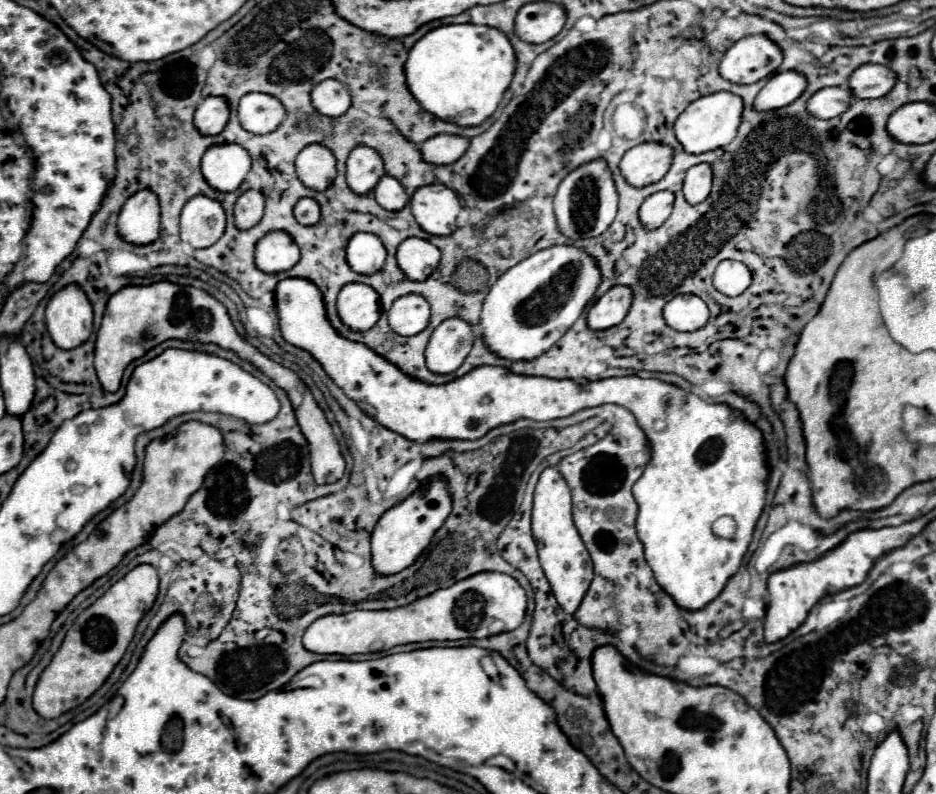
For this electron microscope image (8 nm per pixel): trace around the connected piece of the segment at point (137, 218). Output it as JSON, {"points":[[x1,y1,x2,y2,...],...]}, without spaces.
{"points":[[152,190,132,194,118,216,118,230,126,242,150,244,160,236,160,204]]}

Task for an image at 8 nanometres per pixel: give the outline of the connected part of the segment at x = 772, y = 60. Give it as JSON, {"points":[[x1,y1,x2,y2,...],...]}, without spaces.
{"points":[[754,34,728,48,720,62,720,74,736,84,754,84,776,72,780,64,780,46,766,34]]}

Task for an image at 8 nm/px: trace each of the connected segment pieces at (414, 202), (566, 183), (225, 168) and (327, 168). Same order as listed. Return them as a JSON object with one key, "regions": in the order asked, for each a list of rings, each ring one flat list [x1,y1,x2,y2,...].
{"regions":[[[428,184,412,194,410,208,422,230,444,236,456,230,456,216,462,210,462,204,448,186]],[[604,158,584,162,572,172,568,172,568,176,560,182,554,196,558,230,572,240,602,234,614,222,616,208,618,208,618,192,612,178,612,170,608,168,608,162]],[[236,142,214,144,202,156,202,174,206,182,220,192,236,190,250,172,250,166,252,158,248,150]],[[322,144,306,146,296,158,298,178,314,190,326,190,336,178,336,158,330,148]]]}

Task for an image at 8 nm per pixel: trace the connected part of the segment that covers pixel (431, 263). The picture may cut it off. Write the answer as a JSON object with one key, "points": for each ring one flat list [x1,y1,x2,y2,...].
{"points":[[406,238,396,252,398,266,410,280,424,280,438,268,440,250,422,238]]}

